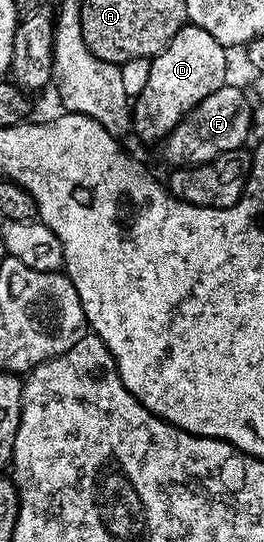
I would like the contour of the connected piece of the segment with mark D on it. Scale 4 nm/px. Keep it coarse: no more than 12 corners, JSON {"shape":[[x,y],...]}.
{"shape":[[187,22],[151,60],[133,132],[163,142],[211,89],[213,34]]}

